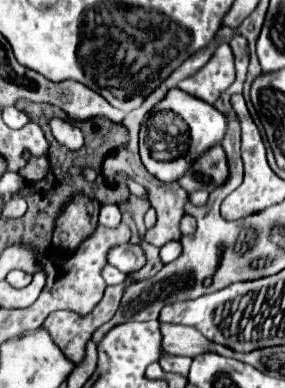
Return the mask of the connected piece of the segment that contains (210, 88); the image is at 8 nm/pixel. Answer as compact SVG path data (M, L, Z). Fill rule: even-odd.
M220 44L206 66L178 82L180 90L213 104L224 90L222 84L234 82L234 56L228 44Z

